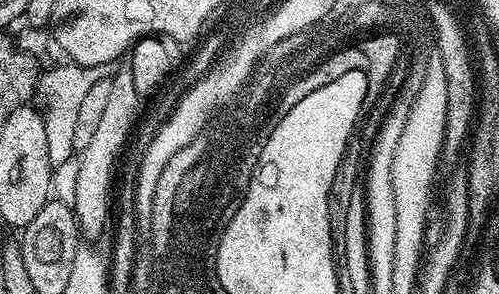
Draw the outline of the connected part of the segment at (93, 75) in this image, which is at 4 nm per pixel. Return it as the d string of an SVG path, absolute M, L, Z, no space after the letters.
M110 61L99 65L76 65L66 63L53 69L45 69L39 76L36 85L36 94L43 101L43 122L45 123L45 135L48 140L48 156L52 168L74 158L73 149L74 126L77 123L78 109L81 108L82 100L86 92L99 83L103 78L109 78L117 73L120 67L119 61Z

